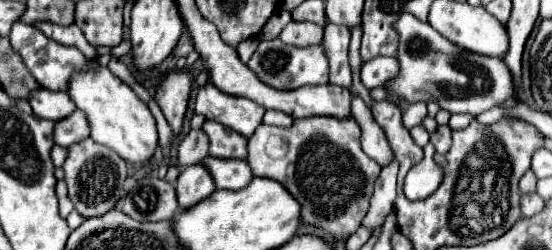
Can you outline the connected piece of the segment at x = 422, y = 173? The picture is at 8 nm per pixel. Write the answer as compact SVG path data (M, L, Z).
M429 142L423 152L423 159L409 170L404 180L404 194L411 201L429 197L443 179L443 171L433 159L434 145Z

